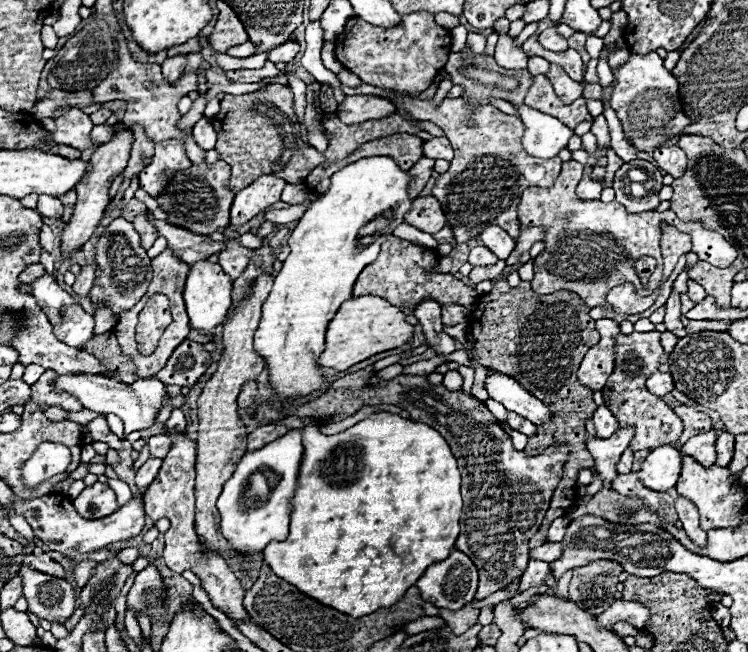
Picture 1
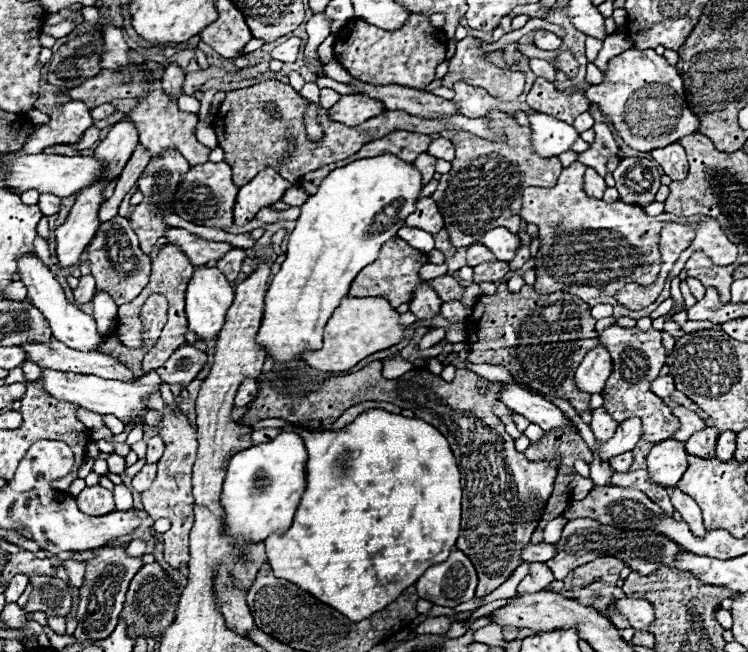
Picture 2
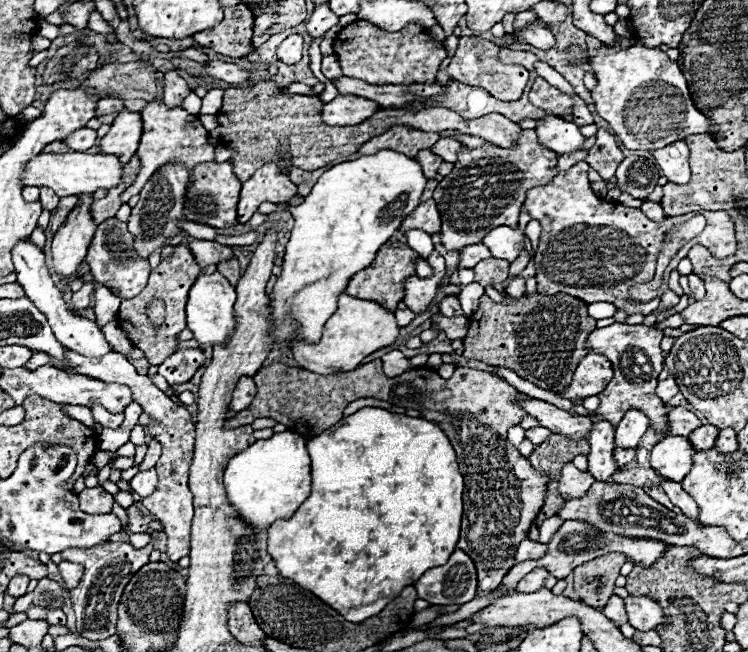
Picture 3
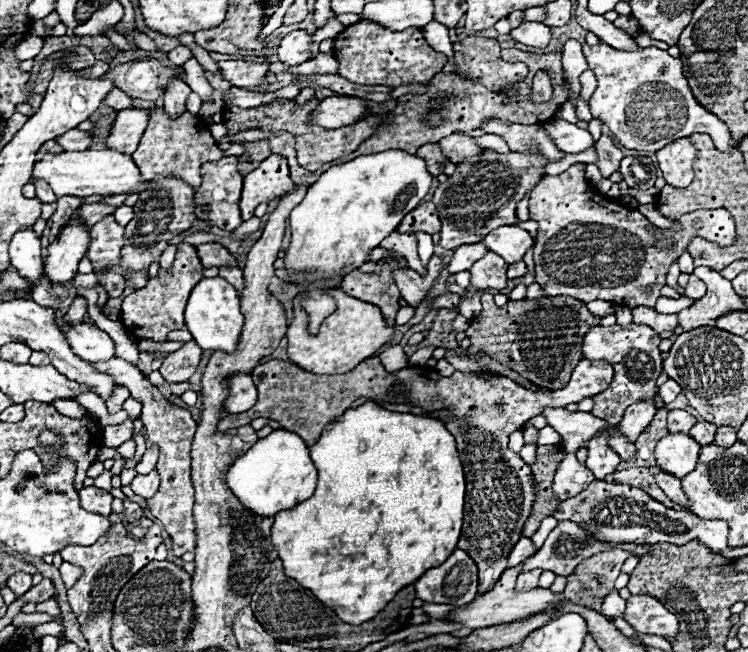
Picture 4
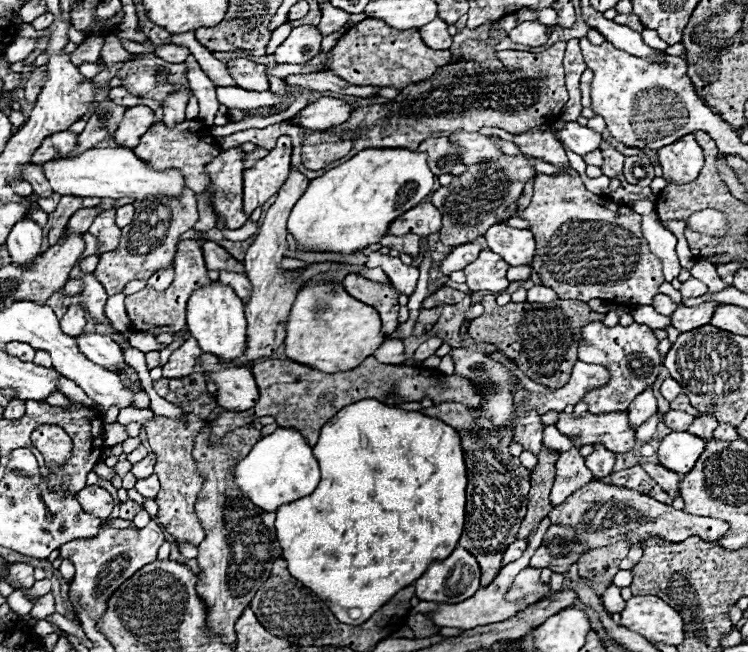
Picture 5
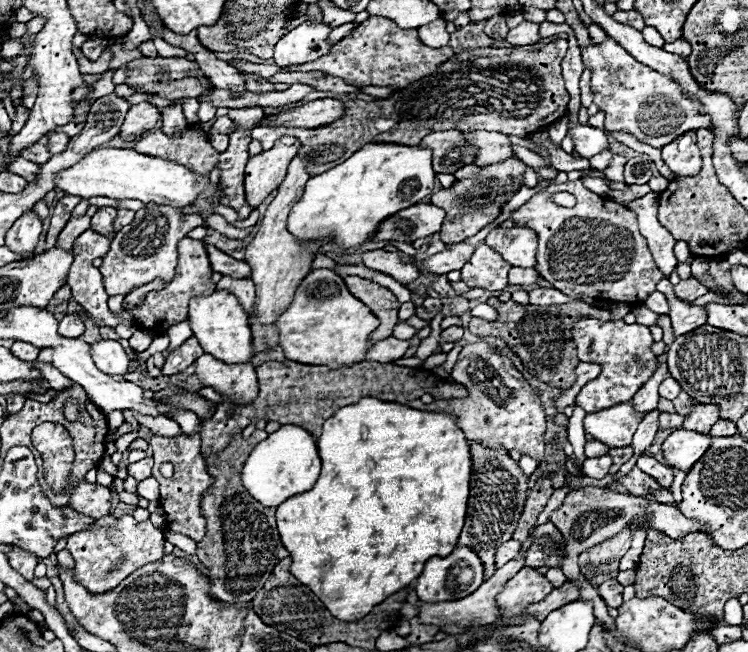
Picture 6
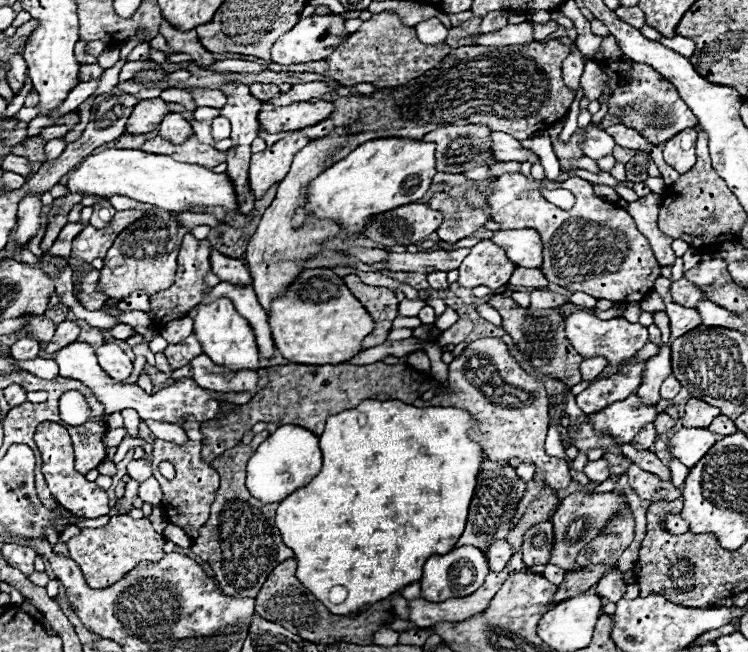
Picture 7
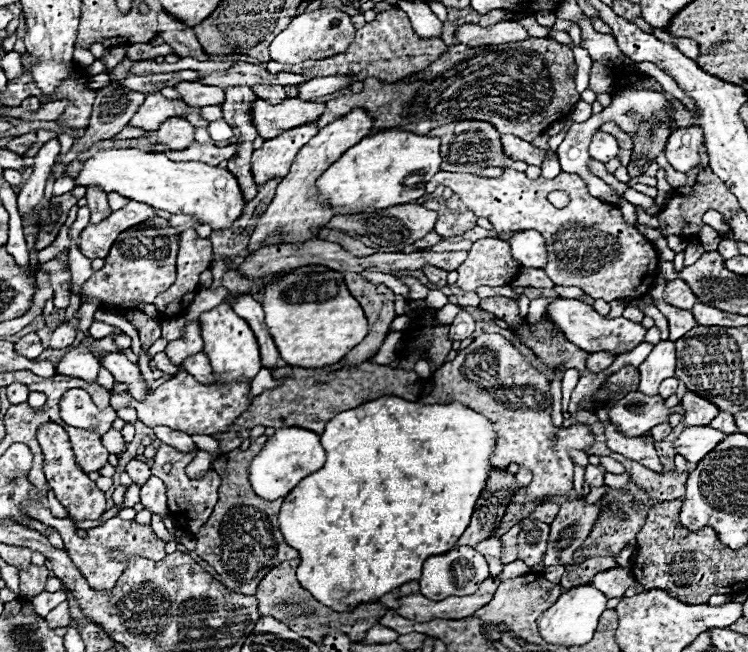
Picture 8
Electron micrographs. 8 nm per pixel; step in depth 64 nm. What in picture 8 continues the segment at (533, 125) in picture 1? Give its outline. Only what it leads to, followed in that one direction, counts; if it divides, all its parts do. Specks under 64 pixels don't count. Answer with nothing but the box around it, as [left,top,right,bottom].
[588,132,618,162]

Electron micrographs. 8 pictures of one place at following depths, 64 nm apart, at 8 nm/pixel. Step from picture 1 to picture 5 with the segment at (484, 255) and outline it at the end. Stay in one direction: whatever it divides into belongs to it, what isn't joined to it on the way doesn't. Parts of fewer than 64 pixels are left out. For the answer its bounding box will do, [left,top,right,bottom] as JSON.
[435,242,482,276]

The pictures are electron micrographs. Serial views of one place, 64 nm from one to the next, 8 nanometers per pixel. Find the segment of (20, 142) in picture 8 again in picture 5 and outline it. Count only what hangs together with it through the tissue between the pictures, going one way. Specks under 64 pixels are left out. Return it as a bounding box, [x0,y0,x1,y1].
[32,138,56,164]

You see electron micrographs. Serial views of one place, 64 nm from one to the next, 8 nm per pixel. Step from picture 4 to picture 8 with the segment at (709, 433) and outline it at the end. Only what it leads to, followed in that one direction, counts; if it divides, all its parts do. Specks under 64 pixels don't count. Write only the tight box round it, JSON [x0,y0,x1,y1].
[682,392,720,426]

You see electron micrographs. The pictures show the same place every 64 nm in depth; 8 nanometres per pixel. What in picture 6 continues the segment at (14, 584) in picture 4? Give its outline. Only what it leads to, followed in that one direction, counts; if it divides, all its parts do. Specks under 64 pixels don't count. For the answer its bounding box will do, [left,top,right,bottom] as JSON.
[8,546,38,582]

